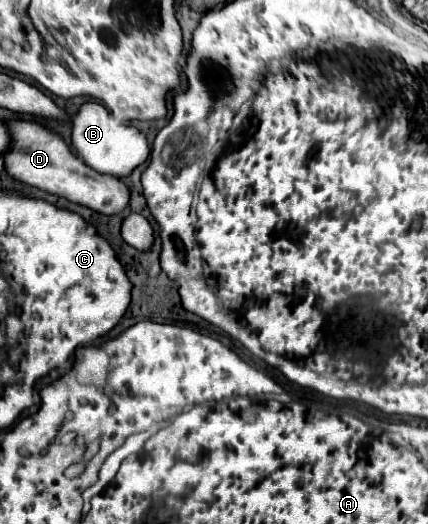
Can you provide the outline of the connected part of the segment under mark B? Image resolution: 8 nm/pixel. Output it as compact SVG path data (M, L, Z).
M87 102L73 118L73 148L83 158L87 166L99 174L111 174L125 178L137 166L141 166L149 156L149 146L145 136L131 124L117 122L111 112L99 102Z

